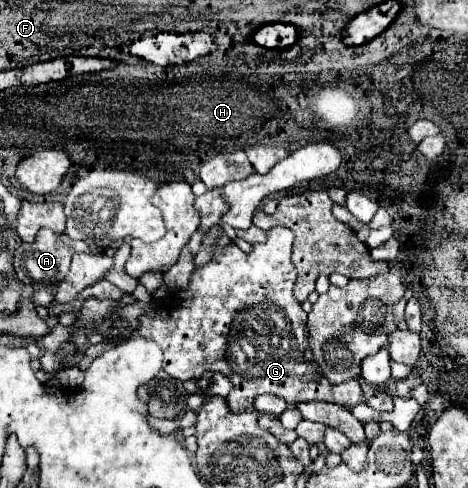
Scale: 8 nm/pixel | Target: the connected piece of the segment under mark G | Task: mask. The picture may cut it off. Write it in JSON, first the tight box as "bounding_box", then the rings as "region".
{"bounding_box":[139,227,365,413],"region":[[[273,227],[271,231],[267,231],[267,243],[257,243],[253,245],[253,251],[249,255],[245,255],[235,243],[229,243],[225,247],[225,253],[217,259],[213,259],[211,263],[207,263],[205,267],[199,267],[193,271],[191,275],[191,281],[189,281],[189,287],[183,289],[183,291],[177,291],[177,297],[171,297],[167,295],[165,301],[161,301],[155,317],[141,317],[141,329],[139,333],[147,339],[153,339],[161,349],[163,349],[163,369],[165,373],[169,373],[171,377],[179,379],[179,381],[189,381],[189,379],[201,379],[201,375],[205,371],[221,371],[223,375],[227,375],[231,379],[231,383],[235,385],[235,391],[233,395],[227,397],[227,403],[229,407],[235,411],[235,413],[241,413],[241,411],[251,411],[253,409],[253,401],[257,395],[263,395],[263,393],[271,393],[271,395],[277,395],[277,397],[283,397],[289,405],[299,405],[299,403],[309,403],[309,401],[327,401],[327,403],[337,403],[337,405],[343,405],[345,409],[353,409],[355,405],[359,403],[365,403],[365,395],[361,391],[361,385],[357,379],[351,379],[351,381],[345,381],[343,385],[331,385],[325,377],[323,377],[323,371],[319,369],[319,365],[315,365],[315,359],[311,355],[311,347],[309,347],[309,333],[307,333],[307,313],[301,309],[301,303],[295,301],[293,297],[293,281],[295,281],[295,269],[291,265],[291,243],[293,243],[293,231],[285,229],[285,227]]]}

